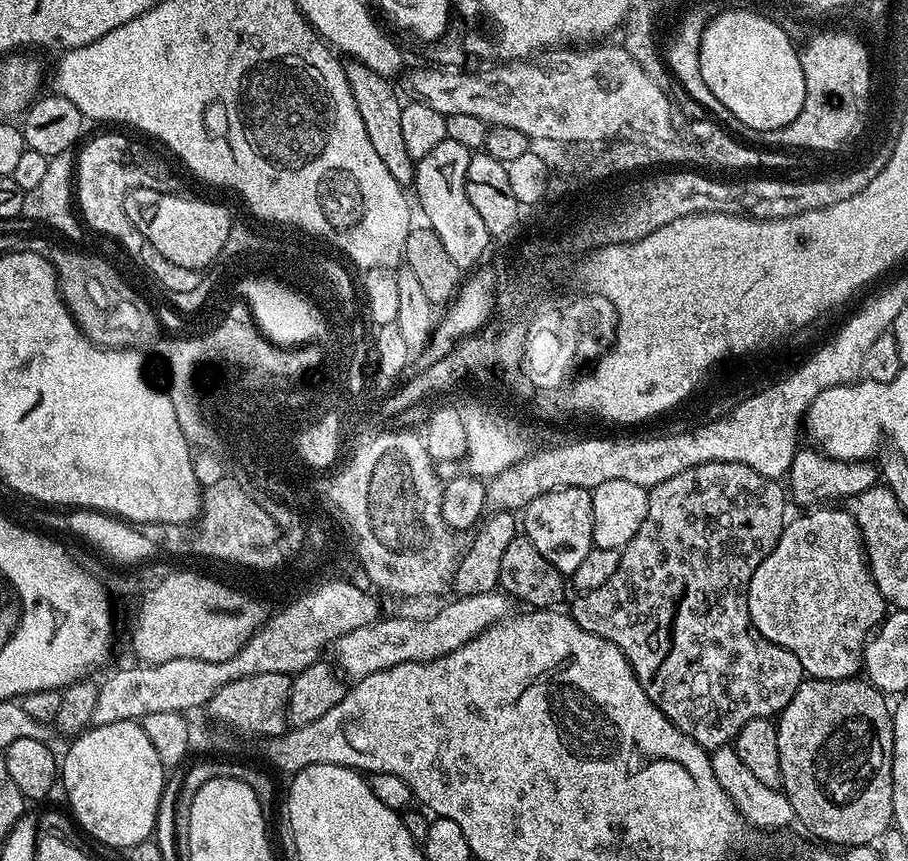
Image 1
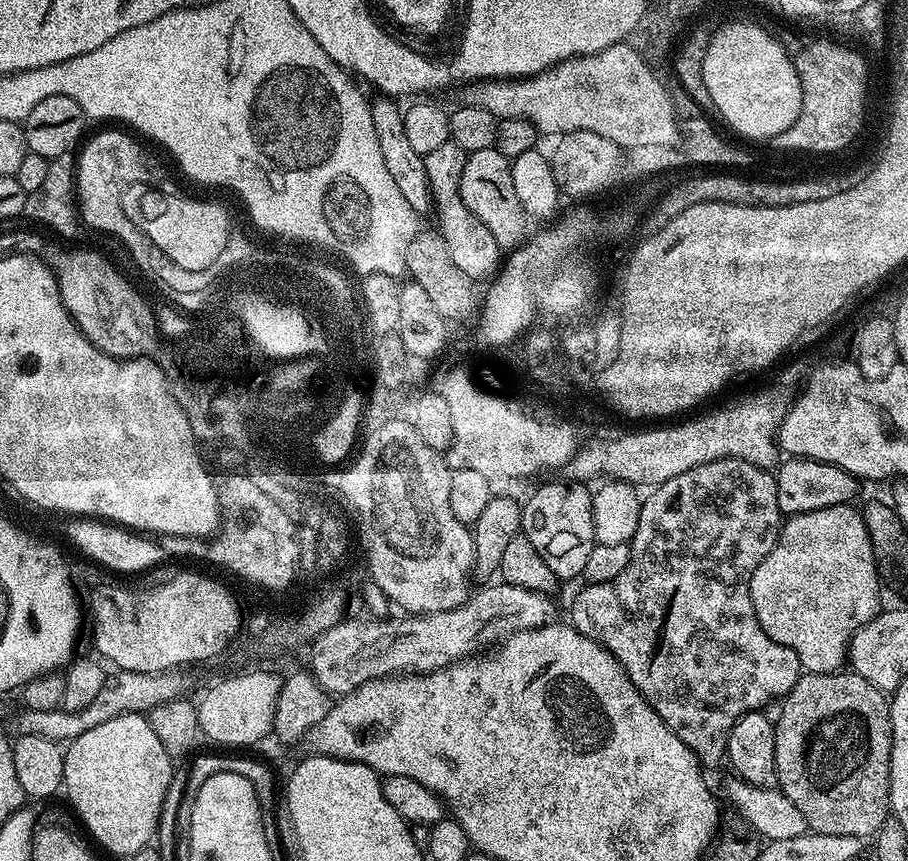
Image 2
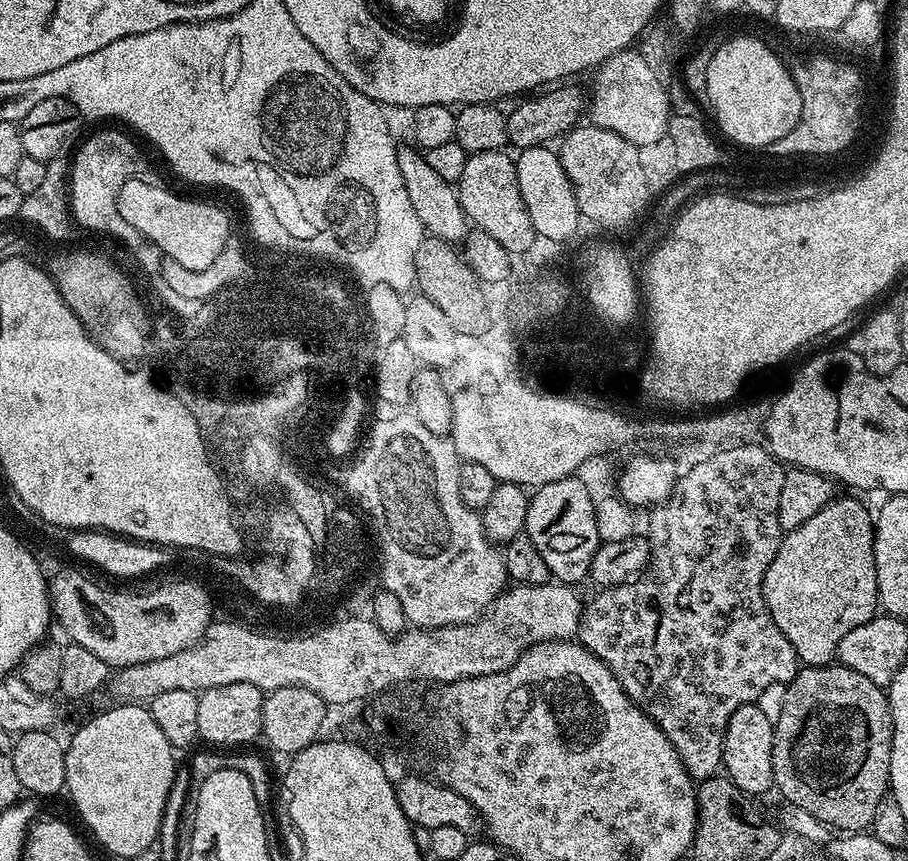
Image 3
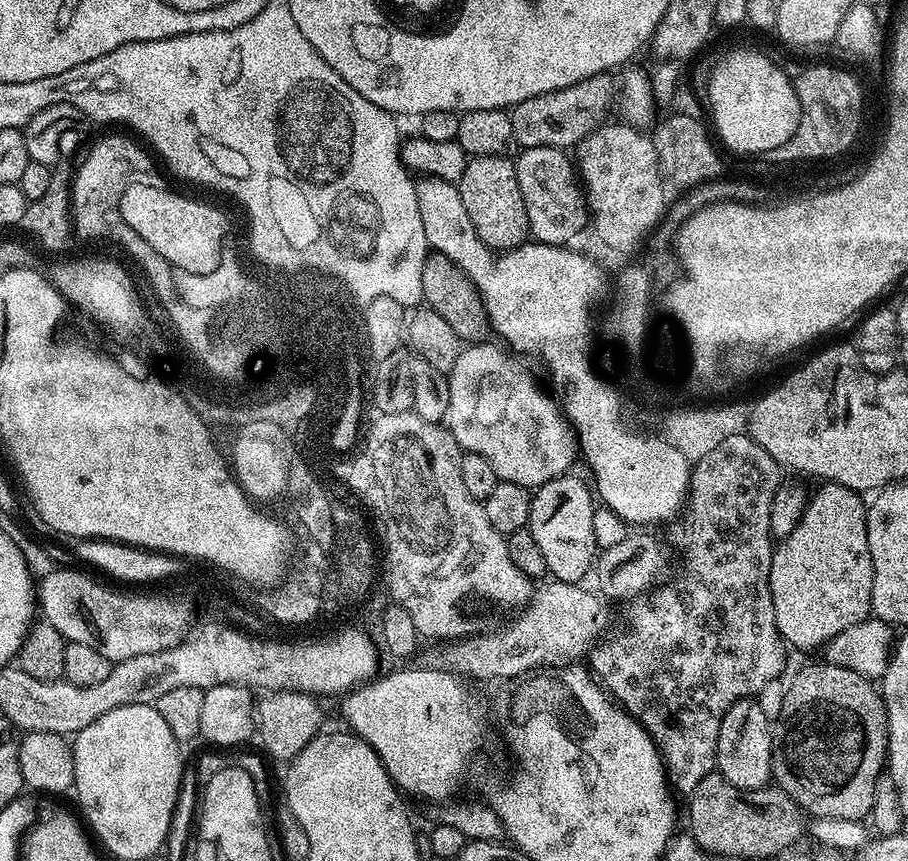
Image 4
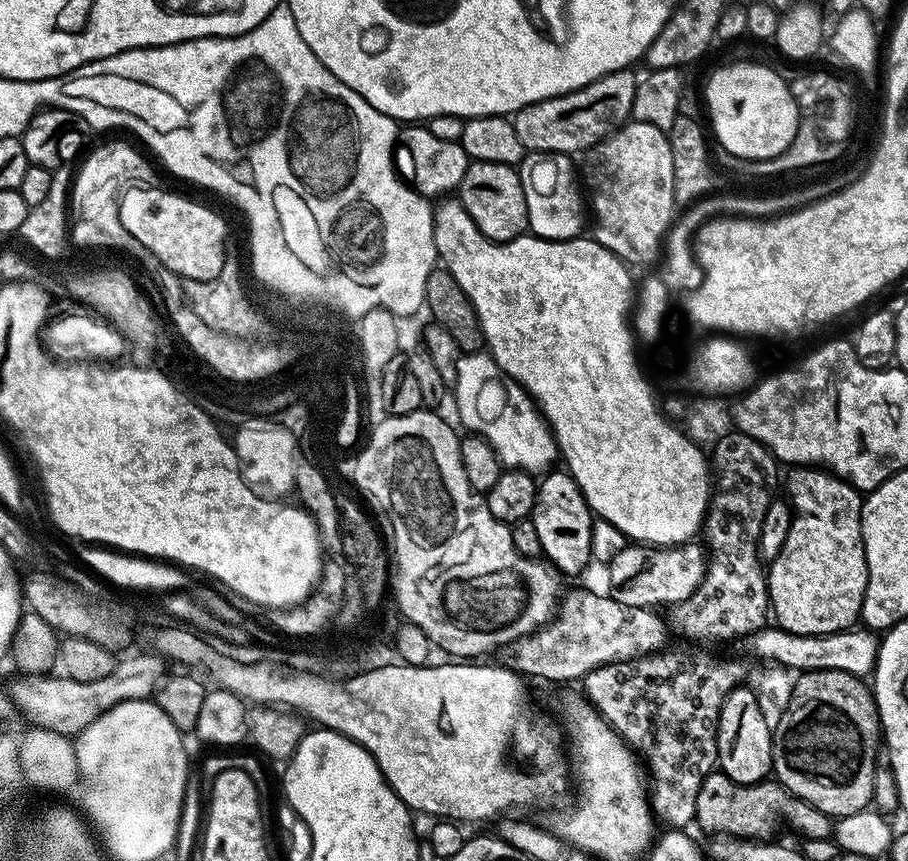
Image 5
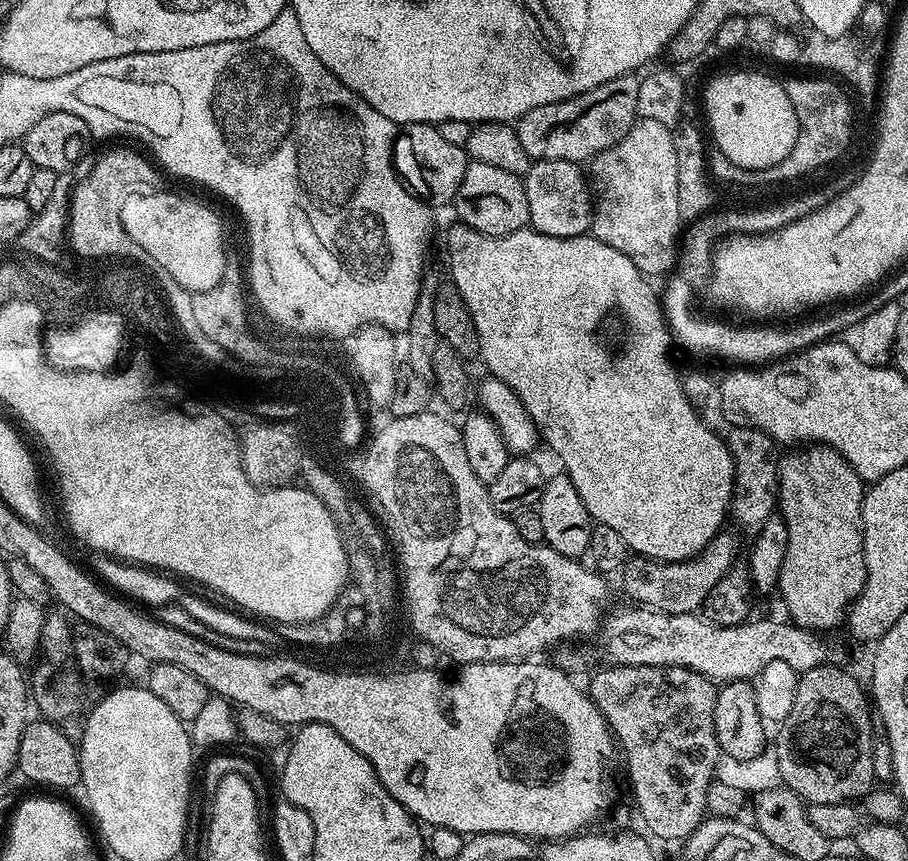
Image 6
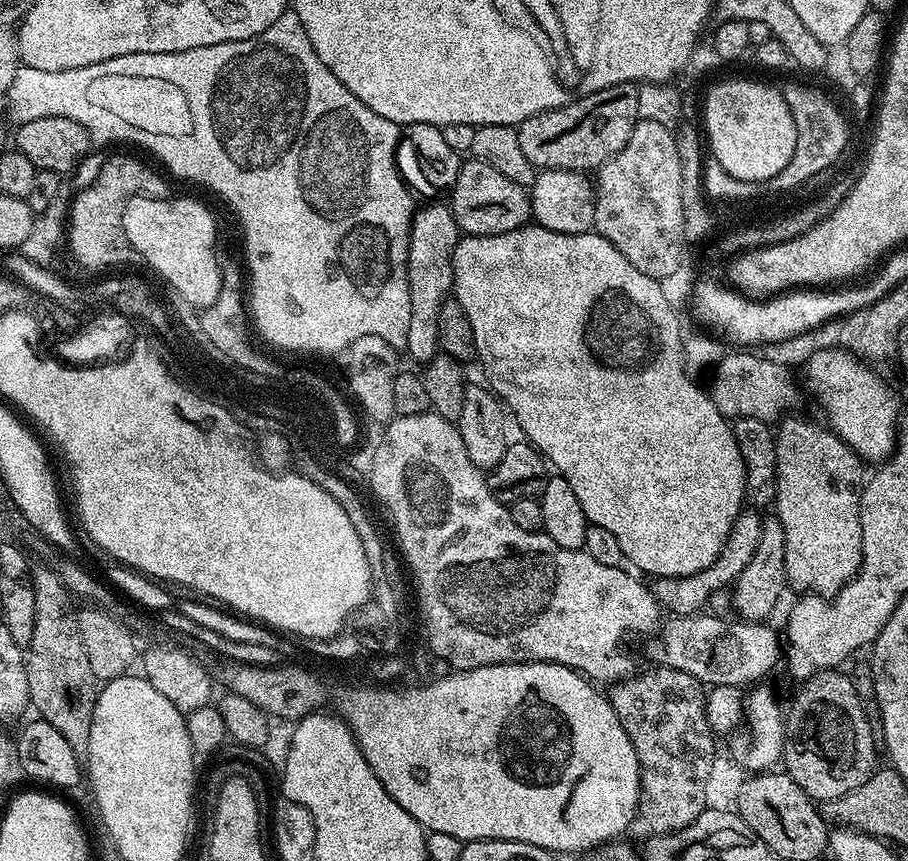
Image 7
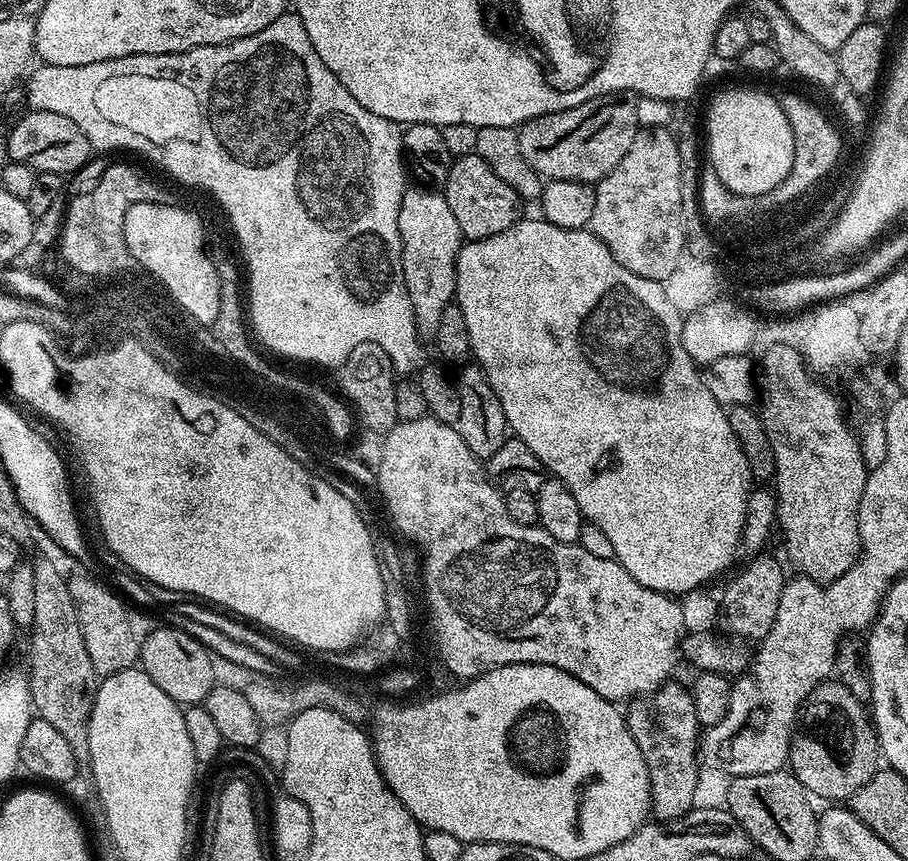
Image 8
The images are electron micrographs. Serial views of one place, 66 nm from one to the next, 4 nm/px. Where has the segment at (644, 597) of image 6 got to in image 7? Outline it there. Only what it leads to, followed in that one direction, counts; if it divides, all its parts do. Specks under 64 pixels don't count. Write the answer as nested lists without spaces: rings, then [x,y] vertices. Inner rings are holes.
[[[744,510],[735,519],[734,526],[727,536],[726,542],[720,551],[720,557],[716,559],[709,568],[702,570],[698,574],[683,576],[682,578],[659,578],[651,585],[651,592],[656,596],[661,609],[672,611],[673,617],[690,616],[701,611],[700,608],[715,592],[720,592],[735,583],[735,580],[746,568],[746,563],[750,562],[750,557],[754,554],[754,549],[758,546],[758,537],[761,533],[761,522],[763,517],[756,510]]]

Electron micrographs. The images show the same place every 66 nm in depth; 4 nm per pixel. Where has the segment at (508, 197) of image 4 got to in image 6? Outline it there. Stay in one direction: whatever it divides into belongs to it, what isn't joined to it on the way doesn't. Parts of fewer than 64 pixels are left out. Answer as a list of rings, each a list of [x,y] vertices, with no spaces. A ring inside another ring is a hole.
[[[477,160],[469,163],[462,178],[462,186],[454,201],[459,223],[470,226],[487,236],[509,236],[529,227],[530,204],[527,202],[525,181],[510,174],[510,170],[498,170],[498,166],[486,166]]]

